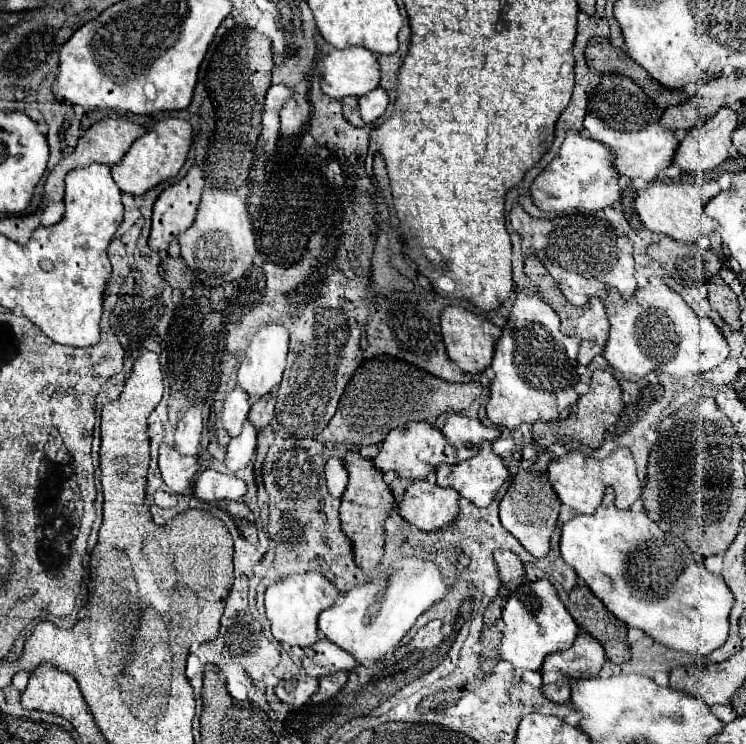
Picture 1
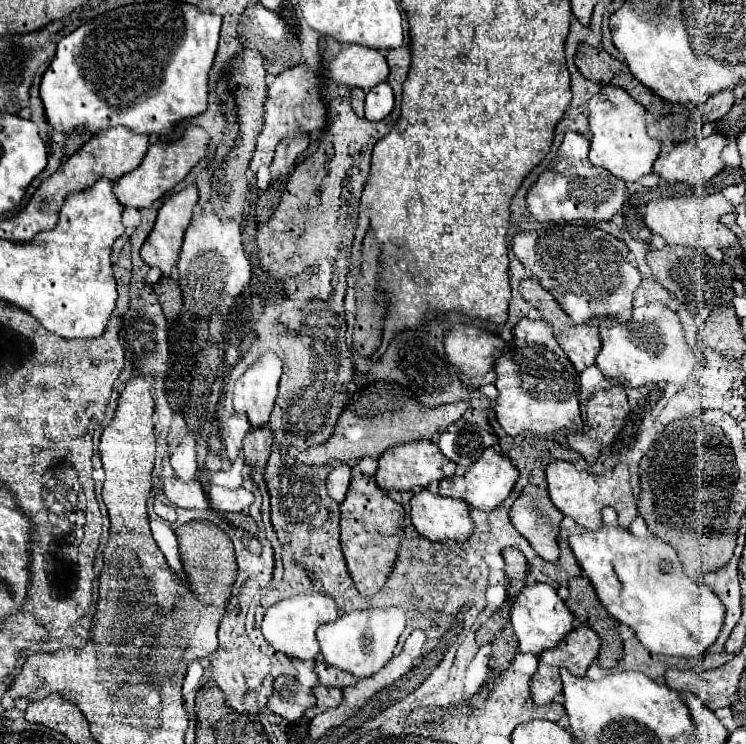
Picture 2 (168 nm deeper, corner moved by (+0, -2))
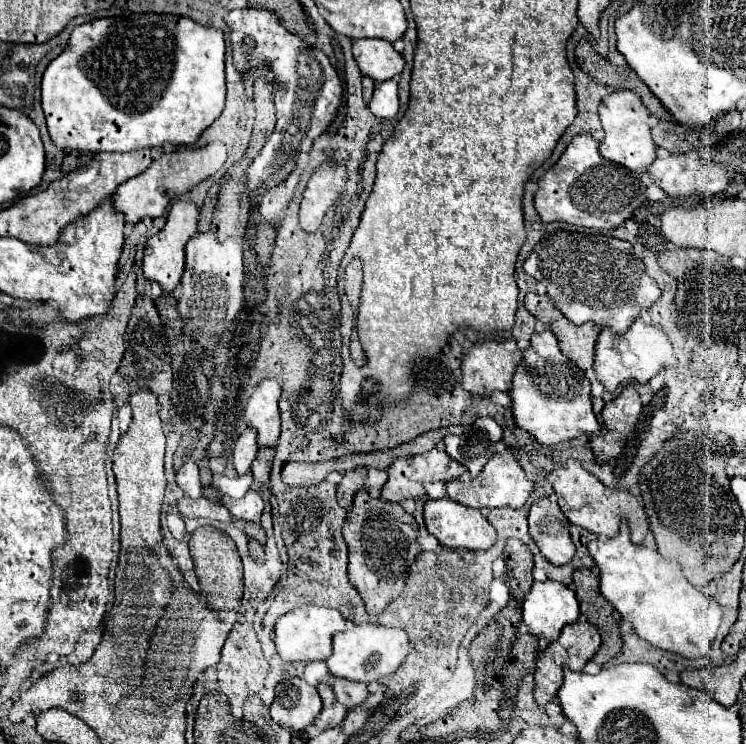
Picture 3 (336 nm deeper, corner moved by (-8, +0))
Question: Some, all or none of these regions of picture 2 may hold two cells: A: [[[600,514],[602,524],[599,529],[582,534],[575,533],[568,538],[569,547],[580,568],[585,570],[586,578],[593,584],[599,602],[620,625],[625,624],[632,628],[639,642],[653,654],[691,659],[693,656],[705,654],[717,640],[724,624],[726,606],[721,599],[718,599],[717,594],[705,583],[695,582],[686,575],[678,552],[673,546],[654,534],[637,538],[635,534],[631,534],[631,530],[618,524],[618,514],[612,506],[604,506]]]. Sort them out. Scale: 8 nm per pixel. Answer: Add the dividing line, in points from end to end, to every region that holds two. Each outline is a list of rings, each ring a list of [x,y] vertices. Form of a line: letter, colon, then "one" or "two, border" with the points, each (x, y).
A: one

